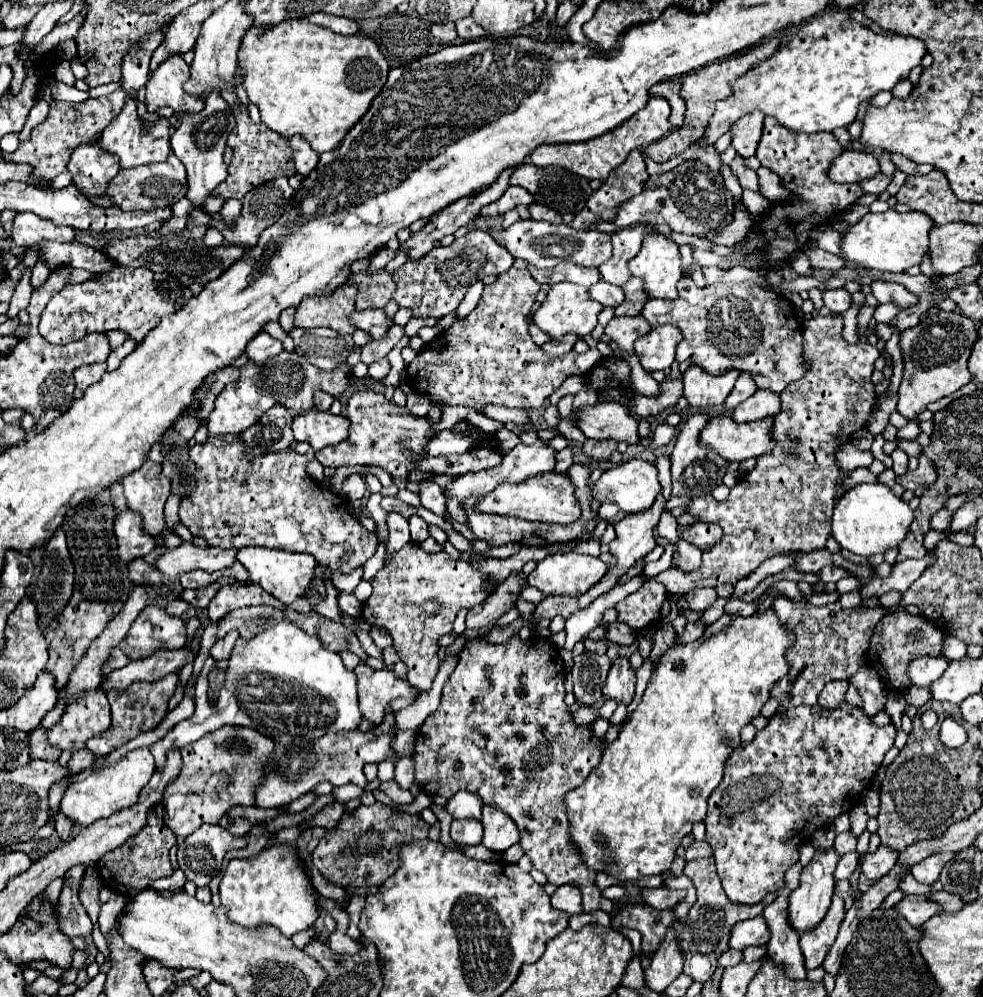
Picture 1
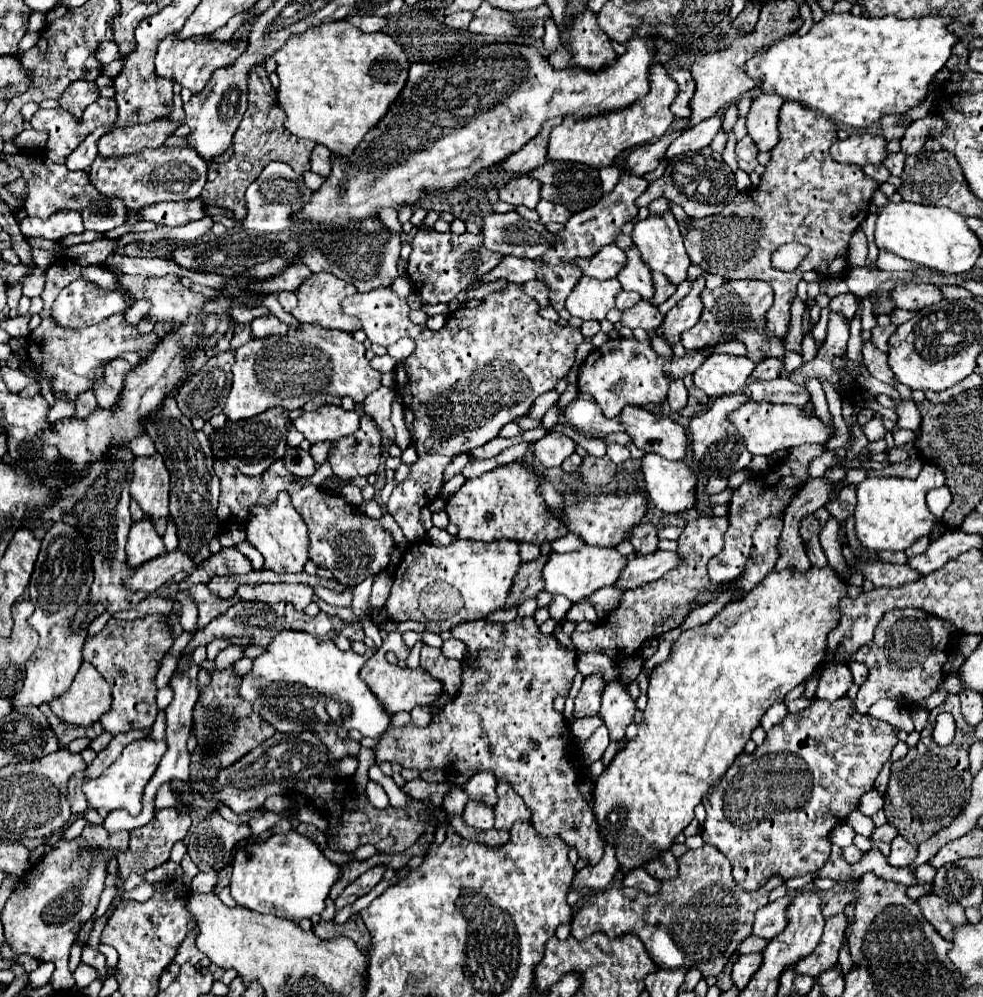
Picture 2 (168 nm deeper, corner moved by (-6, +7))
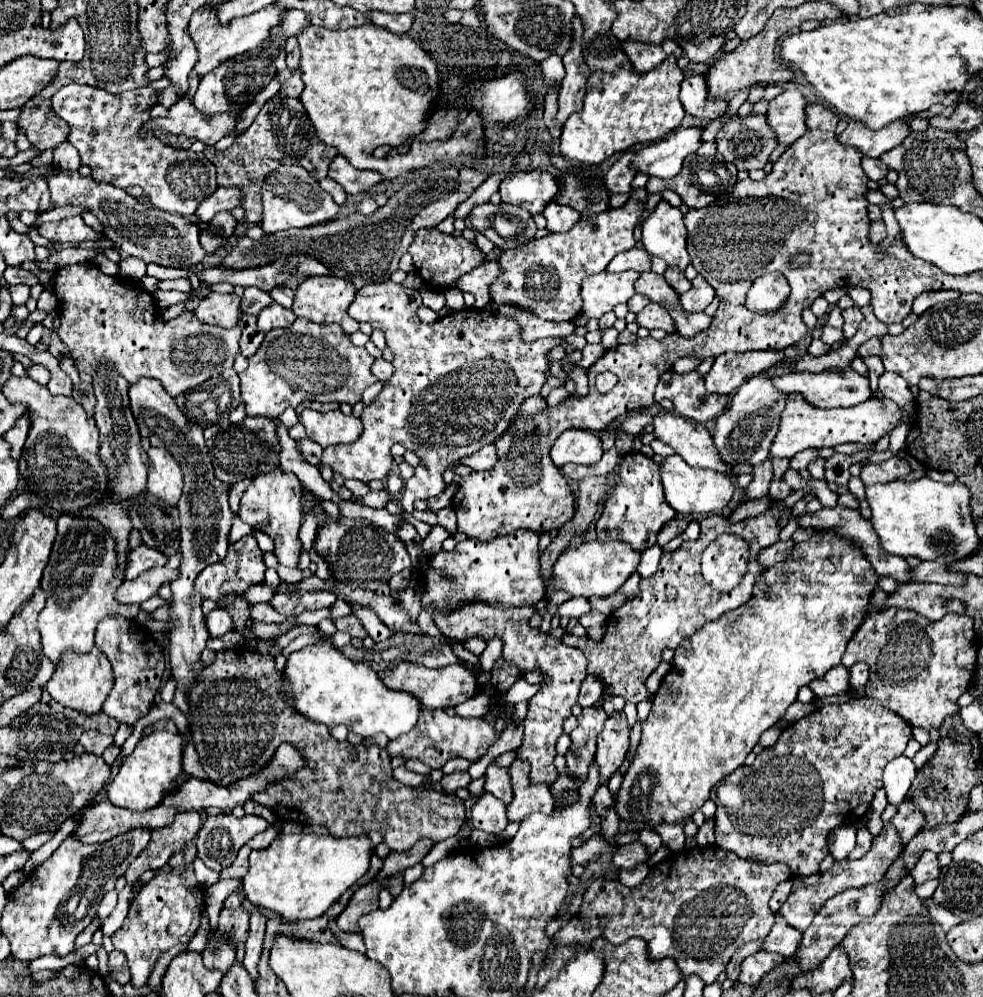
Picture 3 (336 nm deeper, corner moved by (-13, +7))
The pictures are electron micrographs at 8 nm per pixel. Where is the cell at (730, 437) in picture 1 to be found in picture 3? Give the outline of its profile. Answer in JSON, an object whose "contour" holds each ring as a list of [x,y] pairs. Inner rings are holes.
{"contour":[[[795,393],[787,395],[787,405],[781,413],[779,431],[771,445],[771,457],[793,457],[809,447],[835,447],[839,443],[873,443],[889,433],[905,415],[889,399],[869,399],[855,407],[839,409],[813,409],[807,401],[801,401]]]}

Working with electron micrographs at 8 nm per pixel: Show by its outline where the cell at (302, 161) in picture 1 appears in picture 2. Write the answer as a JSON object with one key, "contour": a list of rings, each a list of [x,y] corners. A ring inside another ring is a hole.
{"contour":[[[316,145],[312,157],[310,157],[310,163],[312,163],[312,171],[322,175],[322,177],[328,177],[330,175],[330,169],[332,169],[332,151],[322,147],[322,145]]]}

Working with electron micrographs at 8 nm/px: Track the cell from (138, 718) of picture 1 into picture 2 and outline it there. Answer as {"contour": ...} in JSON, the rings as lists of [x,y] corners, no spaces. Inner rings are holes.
{"contour":[[[148,615],[136,621],[110,619],[106,627],[88,637],[84,643],[84,661],[92,663],[112,689],[110,713],[102,715],[104,731],[118,735],[134,729],[148,729],[158,715],[154,677],[162,663],[162,653],[172,647],[170,627],[160,621],[160,615]]]}

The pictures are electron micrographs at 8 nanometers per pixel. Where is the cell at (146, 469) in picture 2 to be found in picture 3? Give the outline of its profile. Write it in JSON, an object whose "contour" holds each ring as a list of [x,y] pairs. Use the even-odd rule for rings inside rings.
{"contour":[[[151,447],[147,455],[151,459],[147,491],[155,495],[159,501],[175,507],[183,489],[181,467],[171,457],[171,453],[163,447]]]}

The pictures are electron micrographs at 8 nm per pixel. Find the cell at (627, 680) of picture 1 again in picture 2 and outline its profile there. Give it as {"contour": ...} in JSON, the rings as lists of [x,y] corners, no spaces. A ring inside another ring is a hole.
{"contour":[[[620,681],[610,683],[604,689],[602,707],[600,707],[598,715],[602,717],[604,725],[608,727],[612,743],[624,739],[624,731],[634,721],[634,713],[636,713],[636,703],[634,703],[634,699],[630,699],[628,687],[622,685]]]}

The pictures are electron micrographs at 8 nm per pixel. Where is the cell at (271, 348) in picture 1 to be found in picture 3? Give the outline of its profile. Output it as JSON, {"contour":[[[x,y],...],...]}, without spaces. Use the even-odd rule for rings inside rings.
{"contour":[[[273,303],[273,305],[265,307],[265,309],[259,313],[259,317],[257,317],[257,327],[267,333],[267,331],[271,331],[271,329],[289,327],[289,325],[293,325],[293,321],[295,321],[293,311],[281,307],[281,305],[277,305],[277,303]]]}

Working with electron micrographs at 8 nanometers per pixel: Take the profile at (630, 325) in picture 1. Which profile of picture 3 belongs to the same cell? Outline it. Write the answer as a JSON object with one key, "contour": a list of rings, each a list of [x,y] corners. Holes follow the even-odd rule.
{"contour":[[[649,303],[643,311],[637,313],[639,327],[647,327],[647,329],[665,329],[667,333],[675,333],[675,325],[673,319],[669,317],[669,313],[657,305],[657,303]]]}

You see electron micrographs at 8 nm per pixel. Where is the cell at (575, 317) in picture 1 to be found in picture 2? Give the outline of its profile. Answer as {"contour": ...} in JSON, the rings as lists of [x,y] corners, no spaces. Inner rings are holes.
{"contour":[[[582,277],[566,299],[566,309],[570,311],[570,315],[584,321],[604,321],[606,313],[614,307],[614,299],[620,291],[622,285],[616,279],[600,281],[594,277]]]}

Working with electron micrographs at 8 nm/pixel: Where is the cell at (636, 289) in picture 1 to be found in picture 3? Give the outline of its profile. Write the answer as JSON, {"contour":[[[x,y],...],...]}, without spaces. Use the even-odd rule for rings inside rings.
{"contour":[[[667,267],[667,271],[663,273],[663,277],[665,277],[665,281],[671,285],[671,289],[673,289],[675,293],[679,293],[679,295],[691,289],[691,281],[687,281],[685,275],[683,275],[683,271],[679,271],[677,267]]]}

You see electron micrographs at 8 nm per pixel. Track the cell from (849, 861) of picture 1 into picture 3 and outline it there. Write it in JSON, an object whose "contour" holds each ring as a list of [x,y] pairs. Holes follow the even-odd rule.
{"contour":[[[859,829],[857,831],[857,847],[849,853],[849,859],[861,859],[871,849],[871,841],[873,841],[873,835],[867,829]]]}

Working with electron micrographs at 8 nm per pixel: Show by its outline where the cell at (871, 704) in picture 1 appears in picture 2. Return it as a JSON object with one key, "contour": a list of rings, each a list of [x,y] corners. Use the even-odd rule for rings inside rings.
{"contour":[[[848,663],[848,669],[850,669],[852,679],[854,679],[856,685],[862,685],[862,683],[866,681],[866,677],[868,677],[868,669],[866,669],[864,663]]]}

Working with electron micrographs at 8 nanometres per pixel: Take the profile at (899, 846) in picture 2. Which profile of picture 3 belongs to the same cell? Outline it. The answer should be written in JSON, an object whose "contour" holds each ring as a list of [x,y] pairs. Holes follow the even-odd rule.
{"contour":[[[923,851],[921,857],[917,859],[917,863],[909,869],[909,875],[915,879],[915,883],[925,883],[929,879],[937,879],[939,877],[937,855],[931,851]]]}

